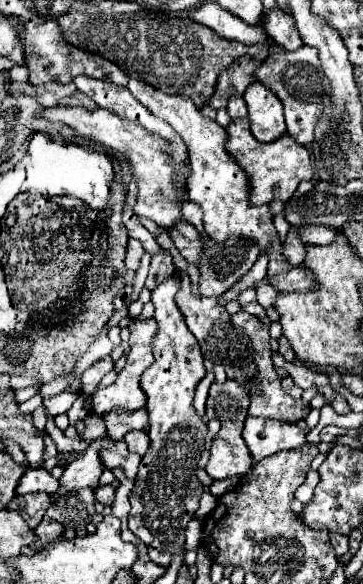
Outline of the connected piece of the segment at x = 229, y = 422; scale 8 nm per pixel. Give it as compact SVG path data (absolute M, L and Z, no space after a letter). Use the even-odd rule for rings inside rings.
M226 379L224 383L214 381L210 385L210 391L208 391L208 405L210 405L208 417L210 417L210 413L214 413L214 419L218 419L222 427L220 427L216 439L210 445L210 461L206 465L206 473L214 479L226 479L226 477L232 477L232 475L250 473L254 461L250 457L248 445L242 439L242 425L248 417L248 405L250 405L248 391L244 387L240 387L234 379Z

